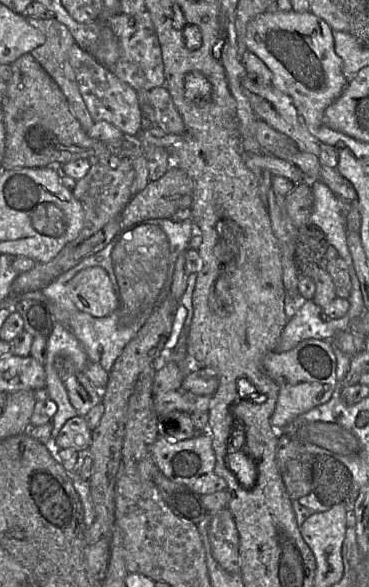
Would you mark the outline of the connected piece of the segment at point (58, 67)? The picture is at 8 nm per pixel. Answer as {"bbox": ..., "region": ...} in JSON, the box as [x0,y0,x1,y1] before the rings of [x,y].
{"bbox":[26,16,94,132],"region":[[[26,16],[30,25],[39,29],[45,36],[45,42],[33,49],[29,54],[43,67],[43,69],[56,82],[62,93],[67,99],[70,110],[79,121],[81,127],[87,132],[94,123],[85,102],[80,93],[75,72],[69,62],[69,50],[76,44],[68,28],[60,23],[56,18],[39,19],[32,16]]]}

